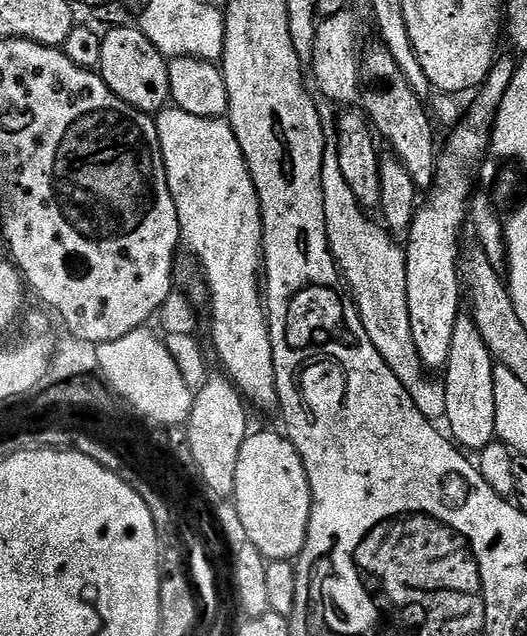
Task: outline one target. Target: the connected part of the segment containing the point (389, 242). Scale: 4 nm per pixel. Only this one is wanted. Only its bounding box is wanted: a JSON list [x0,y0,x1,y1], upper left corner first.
[323,144,447,419]

